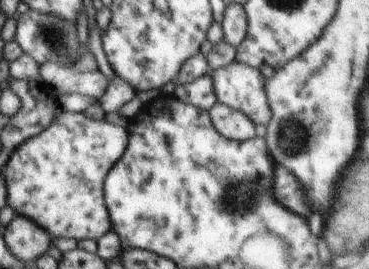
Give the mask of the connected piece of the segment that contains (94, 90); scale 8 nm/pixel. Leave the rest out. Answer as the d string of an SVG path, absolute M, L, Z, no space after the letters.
M43 61L39 75L40 82L54 88L59 96L77 92L99 99L109 85L109 79L100 70L79 73L55 61Z

